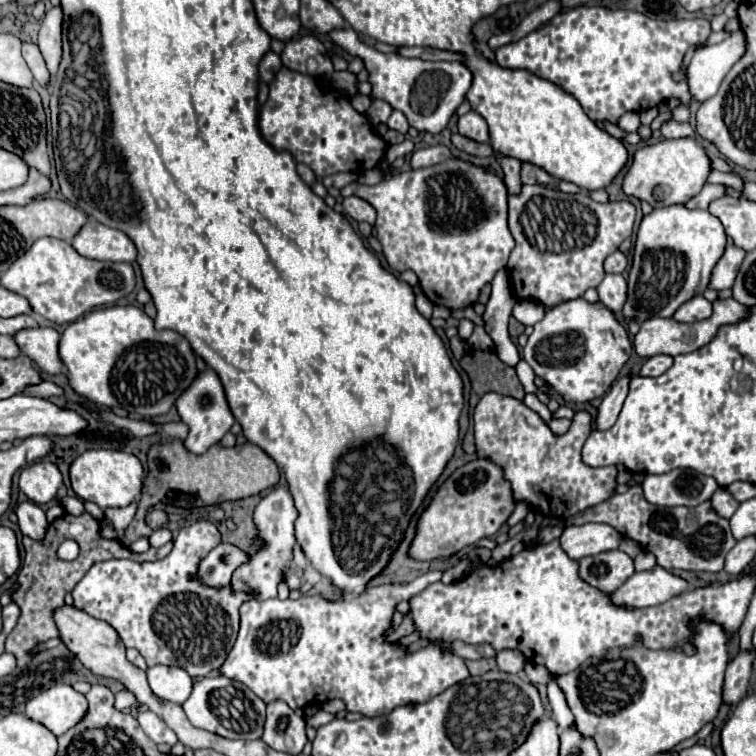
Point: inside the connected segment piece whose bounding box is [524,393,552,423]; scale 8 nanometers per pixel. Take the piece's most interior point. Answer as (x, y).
(531, 400)

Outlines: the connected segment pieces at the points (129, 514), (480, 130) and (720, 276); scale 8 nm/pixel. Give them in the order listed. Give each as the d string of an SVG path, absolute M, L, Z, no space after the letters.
M136 501L134 503L130 503L130 505L126 505L126 507L116 507L116 509L106 509L104 513L106 513L106 517L112 521L112 525L114 525L114 529L116 531L122 531L122 529L126 529L128 527L128 523L132 521L132 517L134 517L134 513L136 513Z
M470 111L458 119L458 133L472 141L478 141L478 143L488 141L488 127L486 127L484 119L480 115L476 115L474 111Z
M728 245L722 259L716 263L714 271L712 271L712 283L710 287L720 291L720 289L728 289L734 285L734 279L736 279L736 273L742 265L742 259L744 259L746 251L736 247L736 245Z

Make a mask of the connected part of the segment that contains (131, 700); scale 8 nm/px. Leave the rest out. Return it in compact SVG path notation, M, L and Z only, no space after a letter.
M122 689L120 693L116 693L116 705L114 705L118 711L124 711L124 709L138 709L140 703L136 701L134 693L128 691L128 689Z

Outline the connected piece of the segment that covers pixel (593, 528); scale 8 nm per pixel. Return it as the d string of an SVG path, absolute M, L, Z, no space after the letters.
M584 523L564 527L560 535L560 547L570 559L582 559L588 555L596 555L600 551L618 549L622 535L604 523Z

